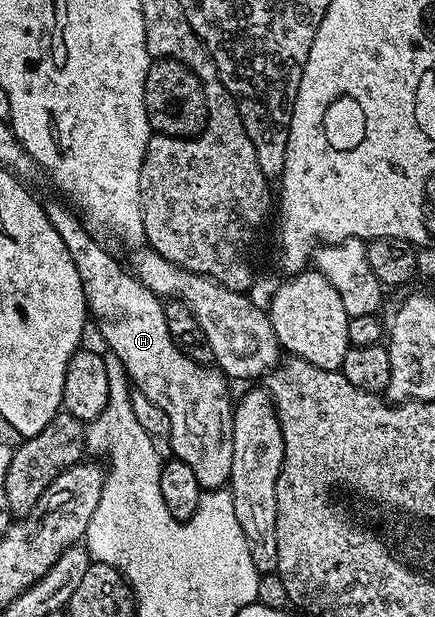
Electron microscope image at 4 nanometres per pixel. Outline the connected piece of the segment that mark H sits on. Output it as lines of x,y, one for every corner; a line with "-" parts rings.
50,202
44,204
44,212
50,218
50,222
54,226
54,230
58,230
58,238
62,238
62,242
66,242
66,250
70,250
70,258
74,258
74,270
78,270
78,278
82,278
82,290
84,291
84,297
88,303
88,310
91,319
96,320
96,328
100,331
100,336
102,339
108,343
107,351
113,356
117,356
122,362
124,371
128,373
129,381
134,382
135,387
142,394
146,394
146,398
150,398
150,402
154,402
154,406
158,406
166,414
166,418
170,418
170,438
171,438
171,448
173,457
182,462
186,462
190,466
190,470
194,472
194,476
198,479
201,489
204,490
216,490
223,489
231,479
232,468
233,468
233,440
232,440
232,414
234,411
234,396
228,393
228,385
230,385
230,380
225,376
218,367
209,366
206,364
200,364
197,360
191,360
185,352
183,352
174,342
174,338
170,334
170,326
168,325
168,319
164,313
164,304
162,303
161,297
155,295
151,292
146,285
137,280
131,271
125,265
120,265
90,233
84,229
85,221
81,219
79,215
71,207
67,208
64,204
50,204

